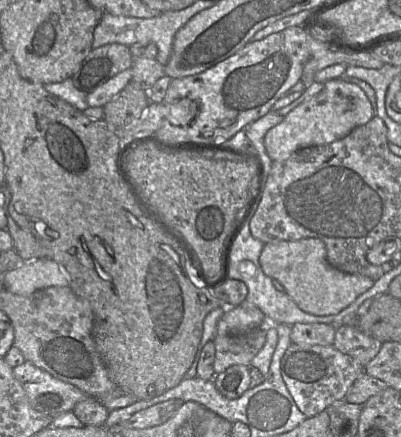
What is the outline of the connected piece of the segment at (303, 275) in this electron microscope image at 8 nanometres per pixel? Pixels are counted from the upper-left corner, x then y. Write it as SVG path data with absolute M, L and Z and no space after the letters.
M318 238L266 243L259 263L267 276L282 284L284 291L301 310L315 316L338 314L375 282L367 276L348 274L334 268L327 260L324 242Z

